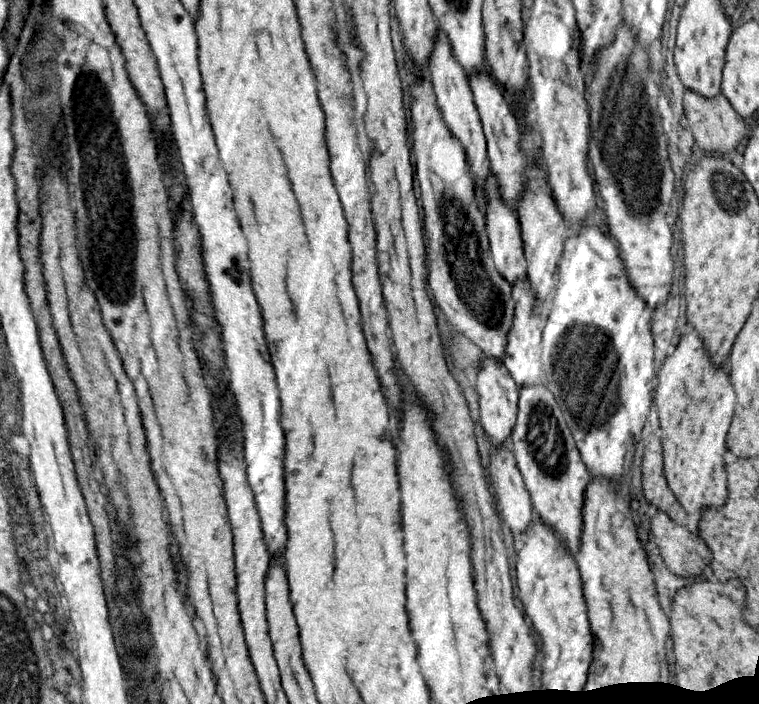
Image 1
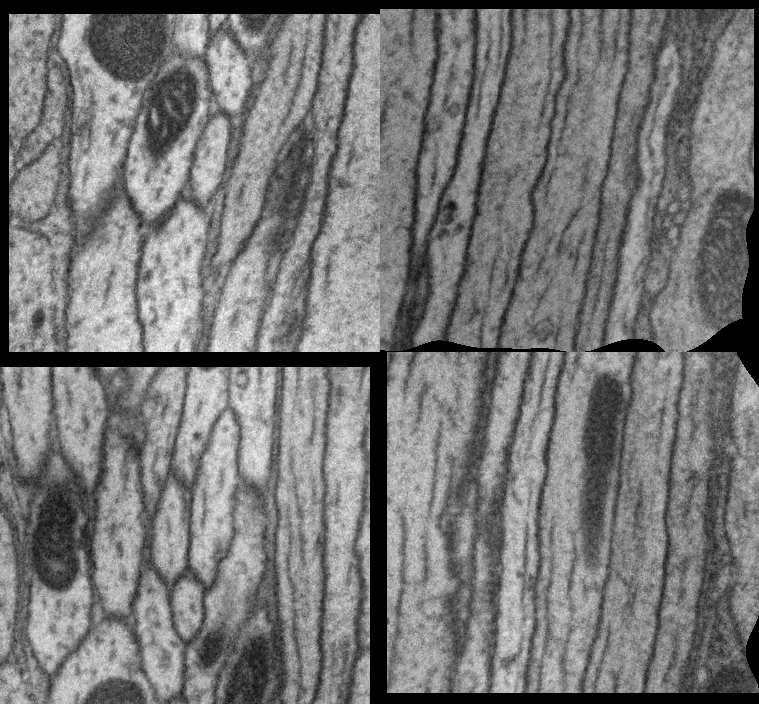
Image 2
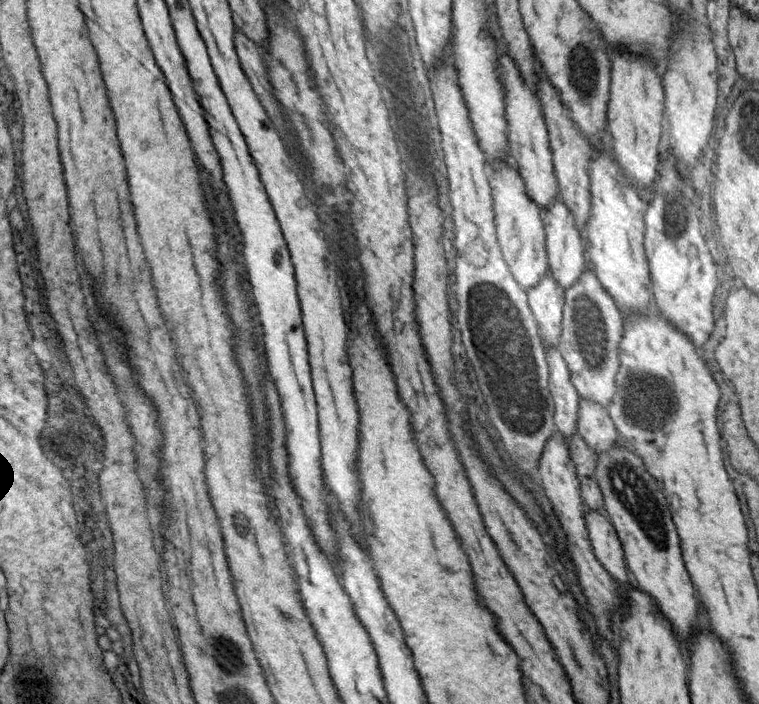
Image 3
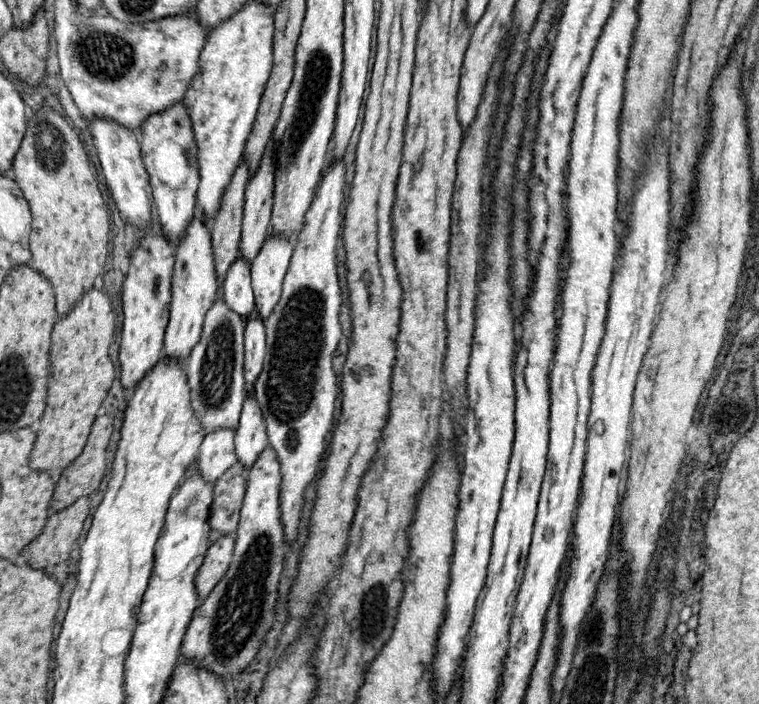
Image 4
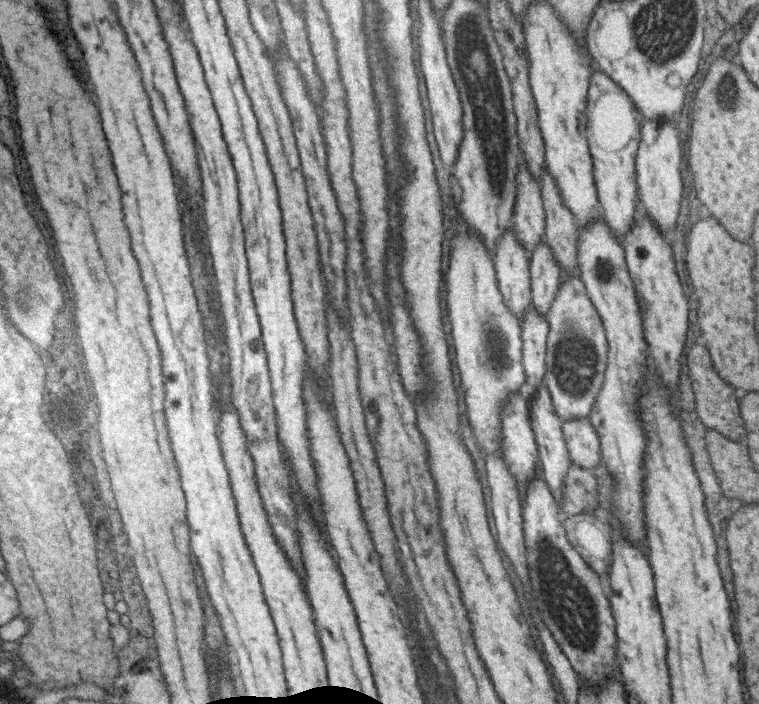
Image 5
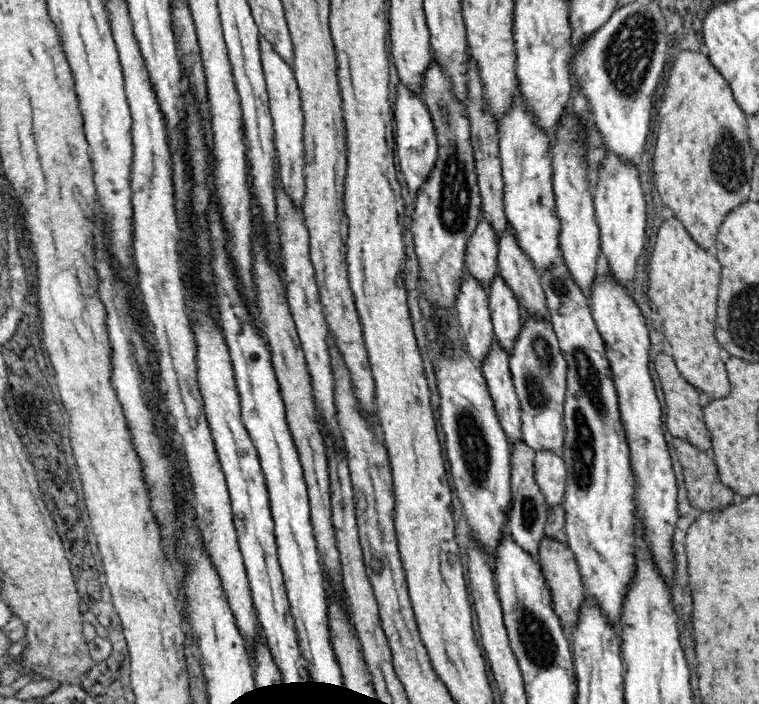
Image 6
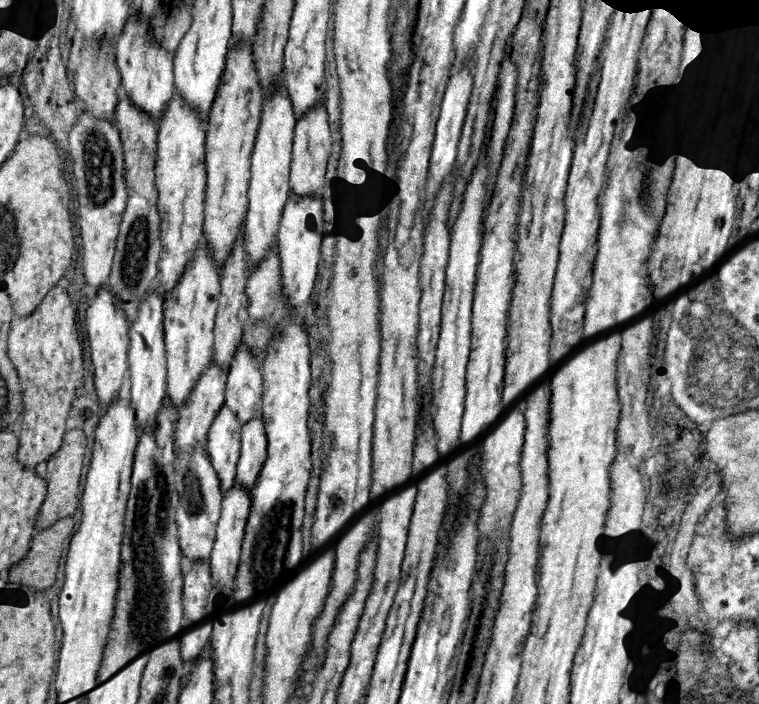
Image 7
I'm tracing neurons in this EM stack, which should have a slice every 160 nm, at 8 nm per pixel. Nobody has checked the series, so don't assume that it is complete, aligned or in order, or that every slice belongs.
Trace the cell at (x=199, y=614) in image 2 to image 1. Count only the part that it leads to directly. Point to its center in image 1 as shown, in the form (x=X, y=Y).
(x=504, y=234)

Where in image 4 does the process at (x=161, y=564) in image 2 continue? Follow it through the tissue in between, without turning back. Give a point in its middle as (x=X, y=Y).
(x=237, y=284)

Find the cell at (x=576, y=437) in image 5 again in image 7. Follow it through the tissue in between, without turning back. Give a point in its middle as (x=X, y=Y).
(x=197, y=584)

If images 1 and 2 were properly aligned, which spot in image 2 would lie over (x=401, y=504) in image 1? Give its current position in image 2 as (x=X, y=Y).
(x=333, y=132)

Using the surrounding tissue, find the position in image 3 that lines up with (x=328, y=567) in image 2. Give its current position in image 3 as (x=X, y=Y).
(x=410, y=250)

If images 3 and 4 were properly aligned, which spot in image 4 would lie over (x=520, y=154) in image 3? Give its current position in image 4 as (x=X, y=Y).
(x=276, y=160)

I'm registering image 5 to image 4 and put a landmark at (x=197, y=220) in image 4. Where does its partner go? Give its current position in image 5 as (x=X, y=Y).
(x=594, y=171)

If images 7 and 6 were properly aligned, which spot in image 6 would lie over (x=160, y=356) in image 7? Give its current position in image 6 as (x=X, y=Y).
(x=561, y=264)

